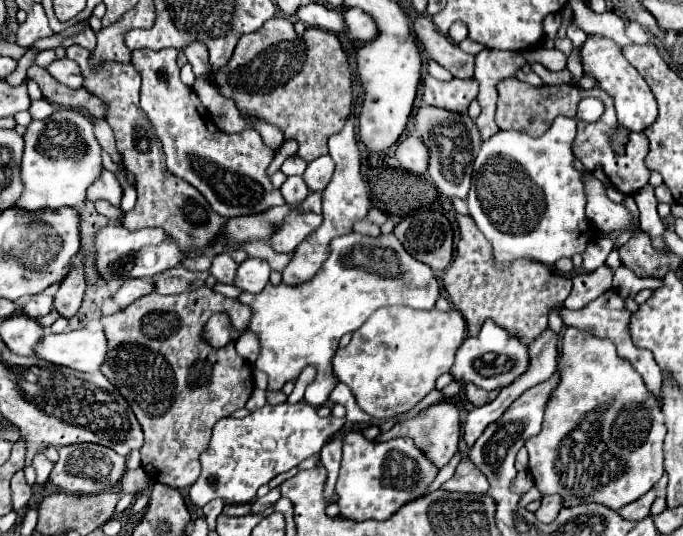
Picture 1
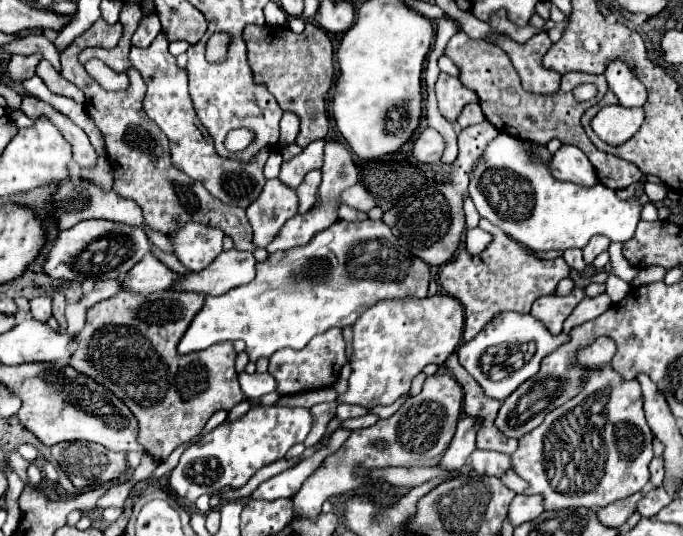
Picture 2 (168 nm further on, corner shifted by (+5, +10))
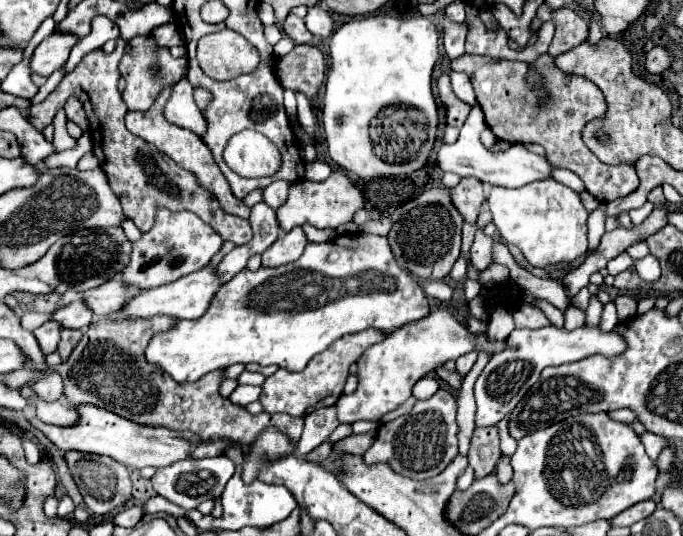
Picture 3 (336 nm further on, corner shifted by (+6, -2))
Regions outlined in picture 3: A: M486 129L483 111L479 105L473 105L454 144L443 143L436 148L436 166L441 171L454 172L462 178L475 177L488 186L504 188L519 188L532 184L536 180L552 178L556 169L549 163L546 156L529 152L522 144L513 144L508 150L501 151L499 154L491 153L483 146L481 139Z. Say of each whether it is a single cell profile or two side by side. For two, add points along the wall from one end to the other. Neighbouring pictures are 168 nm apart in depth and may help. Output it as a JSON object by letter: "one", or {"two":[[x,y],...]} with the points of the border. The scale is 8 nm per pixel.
{"A":"one"}

